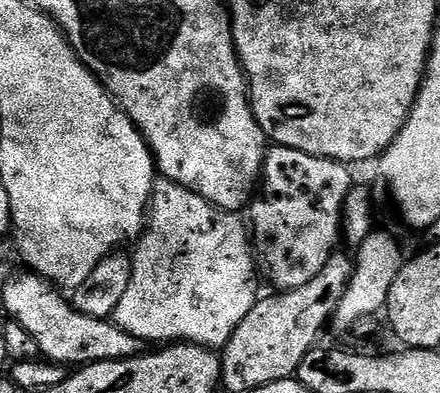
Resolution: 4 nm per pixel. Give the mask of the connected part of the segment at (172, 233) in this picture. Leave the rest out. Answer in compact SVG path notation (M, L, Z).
M161 178L154 185L147 227L135 247L137 253L131 256L131 282L127 294L123 294L119 306L115 306L111 317L113 323L143 342L150 336L153 340L161 340L157 342L188 342L214 350L224 349L260 295L251 238L244 219L238 213L215 207L201 195Z

